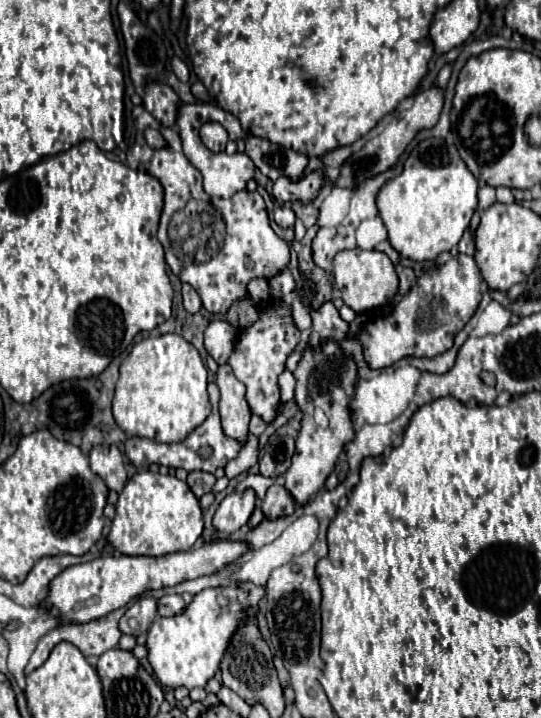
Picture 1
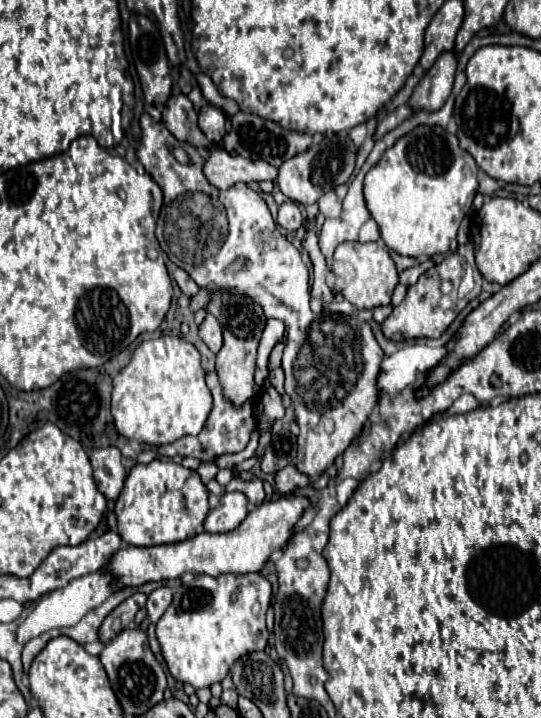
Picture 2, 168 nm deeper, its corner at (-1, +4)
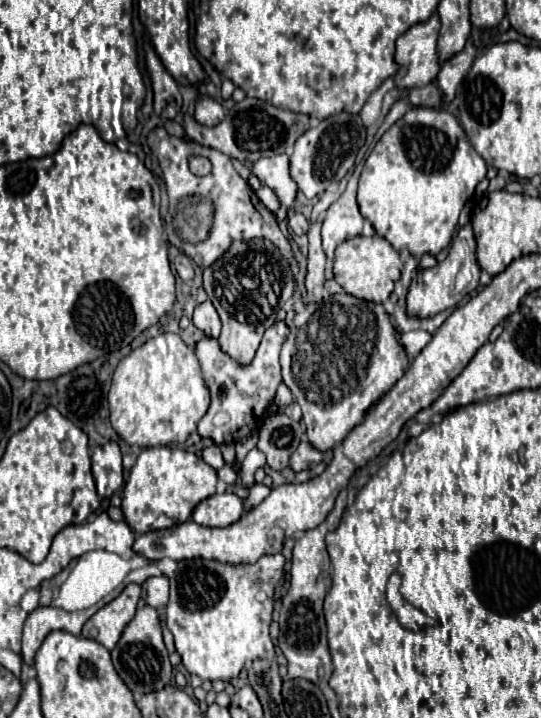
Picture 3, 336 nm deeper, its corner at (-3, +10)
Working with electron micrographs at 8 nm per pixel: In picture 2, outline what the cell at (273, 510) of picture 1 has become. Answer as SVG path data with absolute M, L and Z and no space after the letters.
M288 464L284 470L276 472L276 490L280 494L292 494L298 488L308 486L310 478L306 474L302 474L294 464Z

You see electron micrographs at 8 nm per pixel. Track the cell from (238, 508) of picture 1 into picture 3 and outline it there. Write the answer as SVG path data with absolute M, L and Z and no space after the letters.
M224 492L202 500L196 506L192 520L200 526L220 528L220 526L230 526L238 522L242 514L244 514L242 498L238 498L234 492Z

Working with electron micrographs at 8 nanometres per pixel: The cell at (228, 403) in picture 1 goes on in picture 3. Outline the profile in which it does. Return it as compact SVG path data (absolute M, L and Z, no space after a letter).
M252 240L248 244L234 242L232 248L218 262L204 270L204 290L222 320L222 334L218 338L218 344L240 366L248 366L254 360L266 328L276 322L278 310L288 302L294 292L294 276L290 274L288 262L282 258L284 256L278 252L278 248L268 240Z

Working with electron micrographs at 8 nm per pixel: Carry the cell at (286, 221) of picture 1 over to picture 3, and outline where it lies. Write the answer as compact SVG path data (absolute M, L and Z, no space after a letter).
M294 212L290 218L288 218L288 226L294 230L296 236L302 236L308 232L308 220L300 214L300 212Z

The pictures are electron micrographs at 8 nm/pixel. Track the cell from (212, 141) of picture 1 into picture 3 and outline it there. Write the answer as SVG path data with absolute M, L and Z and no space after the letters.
M202 98L196 102L196 110L194 110L194 118L204 124L204 126L216 126L224 120L224 108L218 100L214 98Z

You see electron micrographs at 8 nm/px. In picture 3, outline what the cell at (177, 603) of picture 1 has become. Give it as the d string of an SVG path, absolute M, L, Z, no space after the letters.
M166 576L148 578L142 584L142 592L144 592L144 600L148 606L152 608L166 606L168 604L168 578Z

